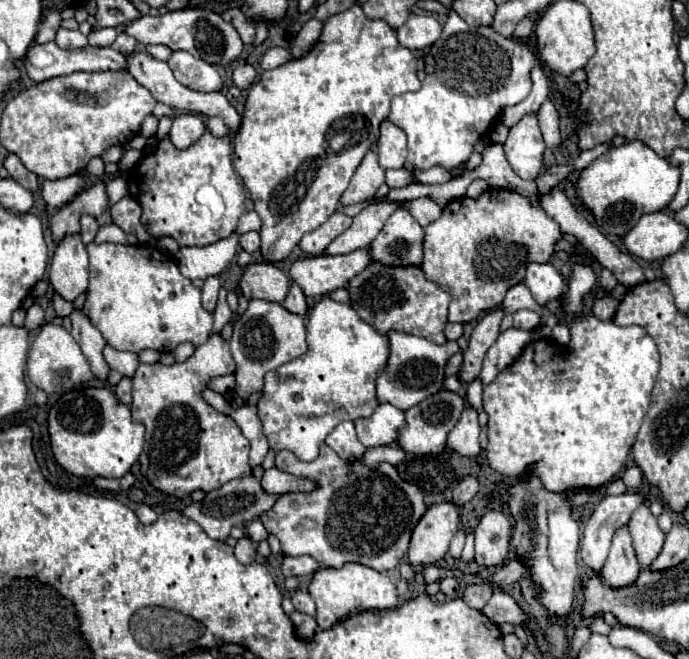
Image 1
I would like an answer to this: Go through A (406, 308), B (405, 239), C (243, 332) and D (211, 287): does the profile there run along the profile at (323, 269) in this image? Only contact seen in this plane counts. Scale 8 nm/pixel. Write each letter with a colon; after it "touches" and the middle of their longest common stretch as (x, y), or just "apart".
A: touches (357, 274)
B: touches (369, 254)
C: apart
D: apart

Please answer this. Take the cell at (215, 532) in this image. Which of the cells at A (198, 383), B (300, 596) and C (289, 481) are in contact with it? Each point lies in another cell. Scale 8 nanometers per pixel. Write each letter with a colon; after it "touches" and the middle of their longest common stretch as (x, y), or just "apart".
A: touches (227, 482)
B: apart
C: touches (266, 490)

